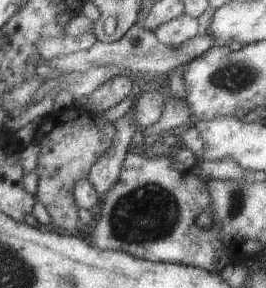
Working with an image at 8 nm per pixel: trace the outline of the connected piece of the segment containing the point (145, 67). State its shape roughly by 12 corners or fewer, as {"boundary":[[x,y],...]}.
{"boundary":[[136,24],[120,41],[50,60],[55,74],[124,66],[168,74],[220,45],[197,35],[173,48]]}

